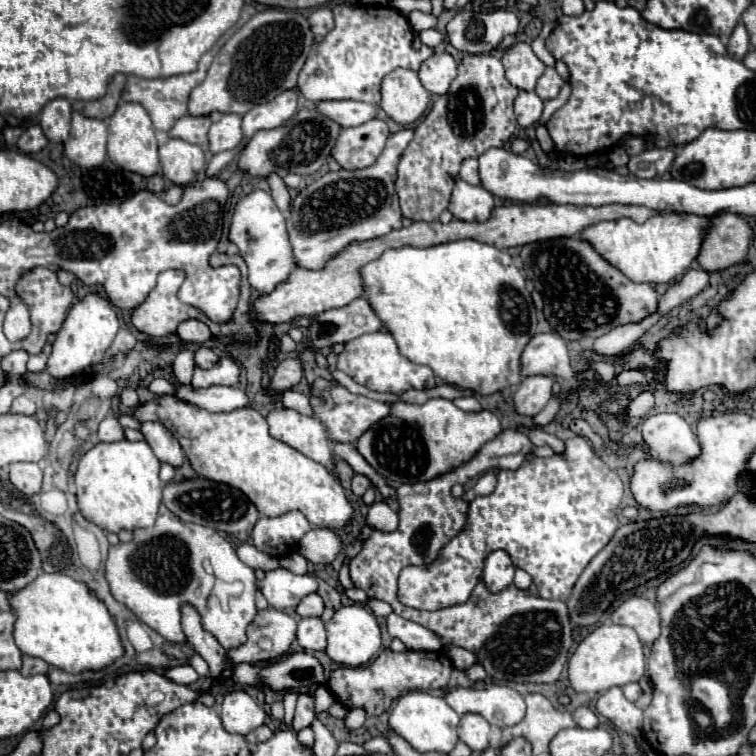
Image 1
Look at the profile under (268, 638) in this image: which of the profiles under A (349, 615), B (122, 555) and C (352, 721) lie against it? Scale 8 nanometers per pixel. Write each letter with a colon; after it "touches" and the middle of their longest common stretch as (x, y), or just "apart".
A: apart
B: touches (245, 633)
C: apart

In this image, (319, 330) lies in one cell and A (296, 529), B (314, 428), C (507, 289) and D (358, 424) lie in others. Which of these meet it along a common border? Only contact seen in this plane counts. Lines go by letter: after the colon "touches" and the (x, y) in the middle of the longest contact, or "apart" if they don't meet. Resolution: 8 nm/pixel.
A: apart
B: apart
C: touches (373, 311)
D: apart

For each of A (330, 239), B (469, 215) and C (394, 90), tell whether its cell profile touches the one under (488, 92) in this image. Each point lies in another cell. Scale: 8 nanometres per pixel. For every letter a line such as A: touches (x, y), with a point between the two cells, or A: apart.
A: touches (397, 174)
B: touches (450, 193)
C: touches (425, 113)

